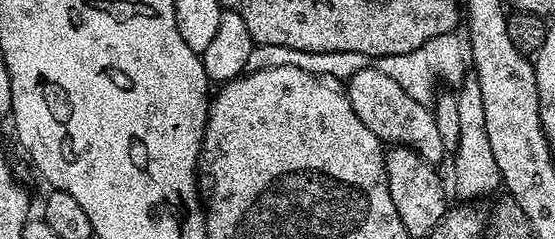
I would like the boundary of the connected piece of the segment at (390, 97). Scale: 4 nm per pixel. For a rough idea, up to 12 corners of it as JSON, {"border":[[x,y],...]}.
{"border":[[374,68],[348,80],[356,117],[383,144],[441,164],[433,110]]}

